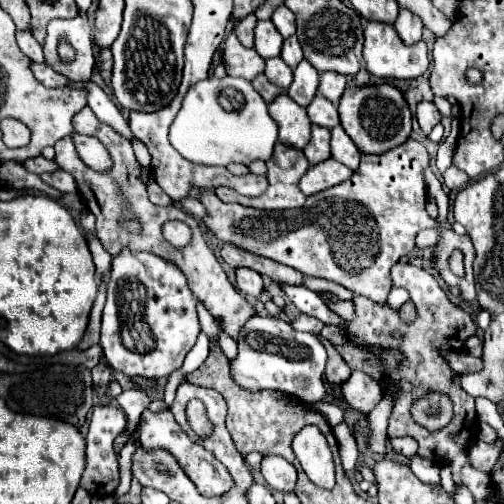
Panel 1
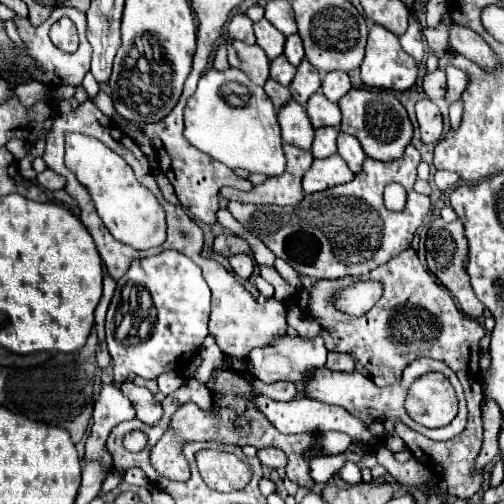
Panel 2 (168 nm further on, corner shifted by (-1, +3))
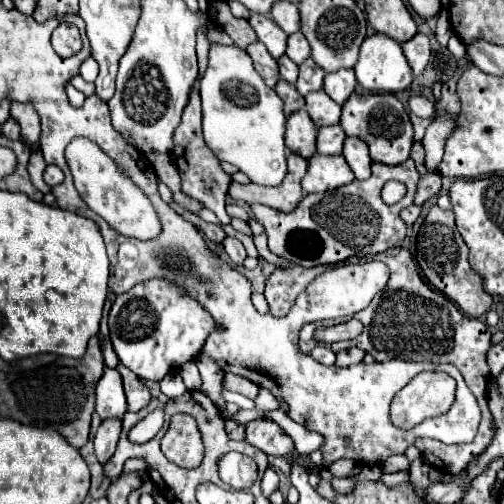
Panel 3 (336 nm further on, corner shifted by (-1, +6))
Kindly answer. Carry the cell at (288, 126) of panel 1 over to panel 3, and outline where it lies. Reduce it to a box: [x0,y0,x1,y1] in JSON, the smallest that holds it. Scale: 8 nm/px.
[285,109,317,159]

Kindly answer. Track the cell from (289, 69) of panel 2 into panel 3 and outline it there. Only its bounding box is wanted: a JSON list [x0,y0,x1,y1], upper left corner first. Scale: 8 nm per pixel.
[277,55,299,83]

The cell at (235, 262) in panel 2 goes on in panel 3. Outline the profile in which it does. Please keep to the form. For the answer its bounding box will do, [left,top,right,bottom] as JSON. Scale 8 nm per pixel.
[221,235,247,265]

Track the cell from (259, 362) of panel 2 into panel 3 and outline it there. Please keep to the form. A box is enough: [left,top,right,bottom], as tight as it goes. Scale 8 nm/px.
[311,345,335,365]

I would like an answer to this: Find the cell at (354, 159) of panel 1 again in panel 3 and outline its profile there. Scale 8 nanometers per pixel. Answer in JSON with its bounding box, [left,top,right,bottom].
[343,137,373,179]

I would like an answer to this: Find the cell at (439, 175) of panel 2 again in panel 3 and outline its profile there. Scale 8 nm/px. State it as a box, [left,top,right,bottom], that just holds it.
[413,165,441,205]

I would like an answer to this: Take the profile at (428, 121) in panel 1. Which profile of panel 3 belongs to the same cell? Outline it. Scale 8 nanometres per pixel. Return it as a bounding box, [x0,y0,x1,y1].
[407,95,435,117]

